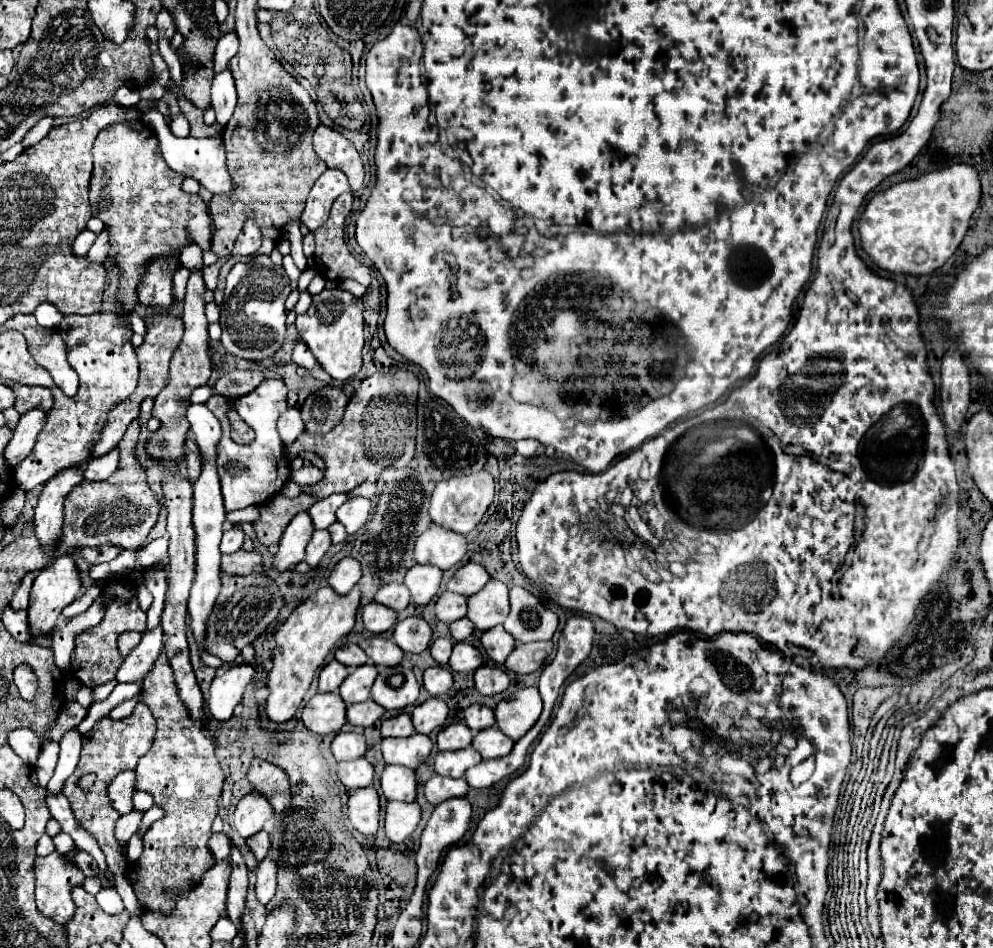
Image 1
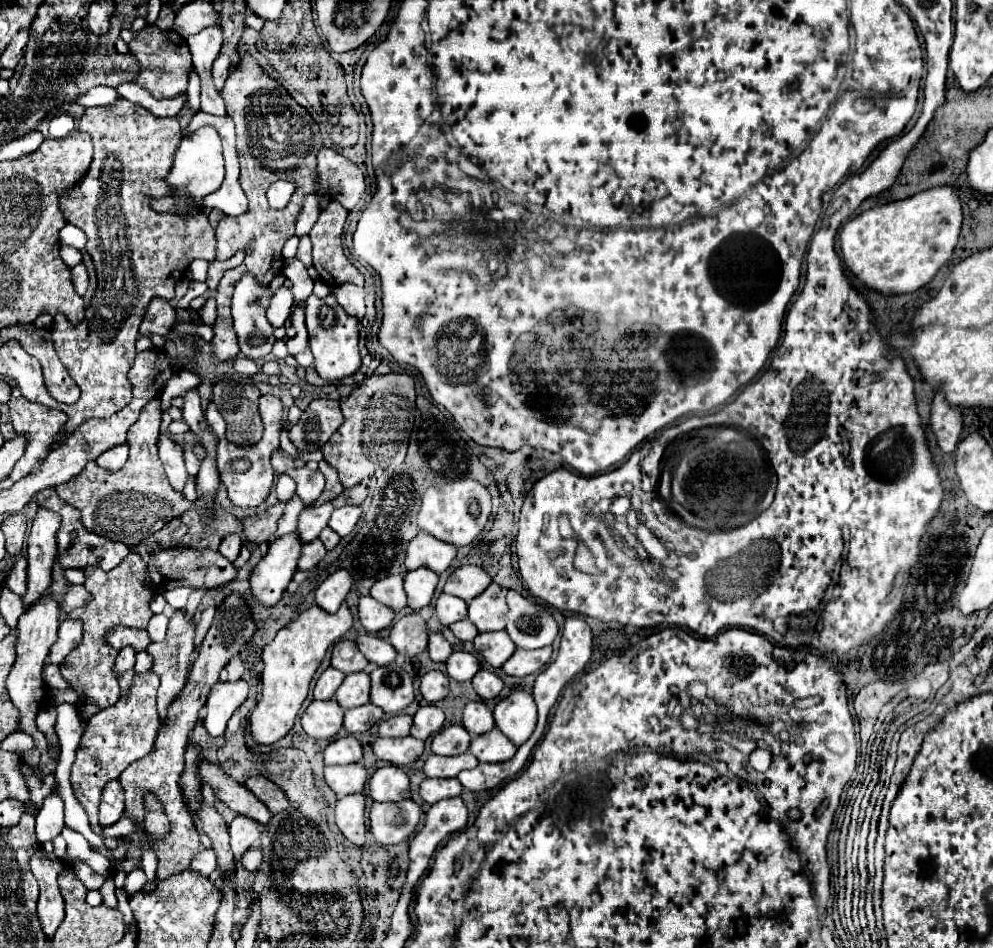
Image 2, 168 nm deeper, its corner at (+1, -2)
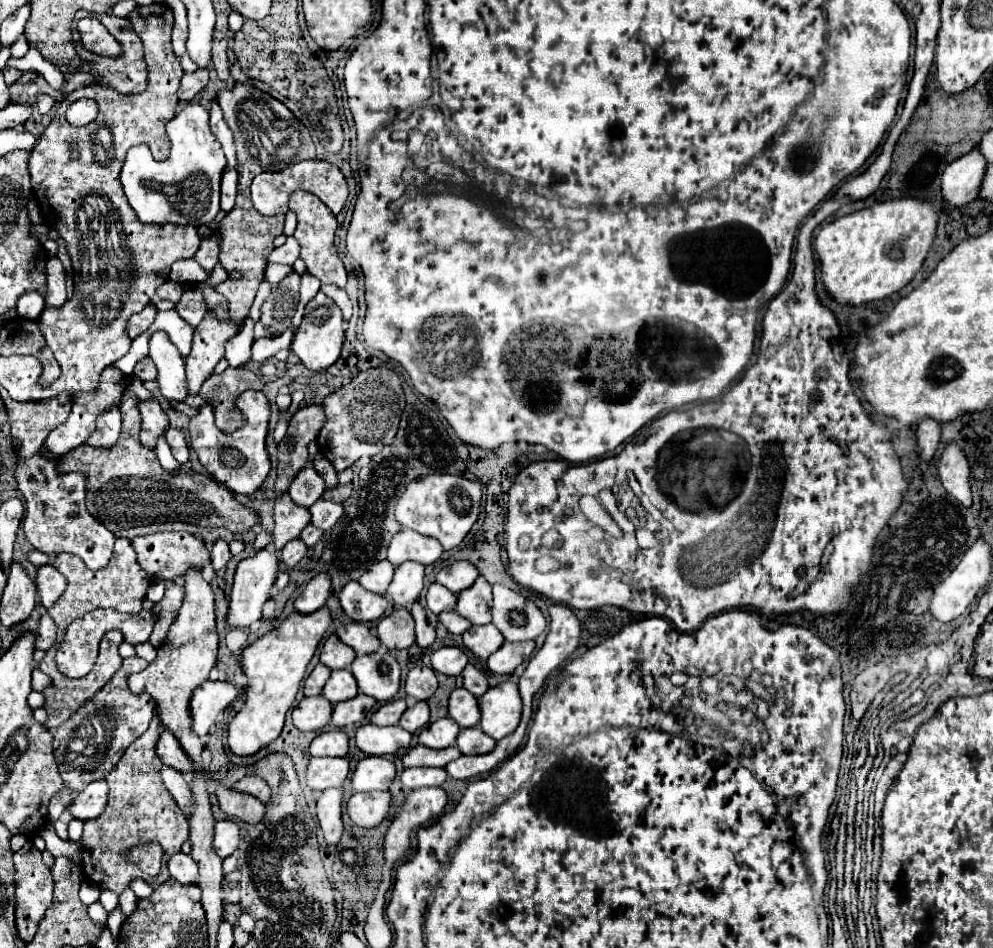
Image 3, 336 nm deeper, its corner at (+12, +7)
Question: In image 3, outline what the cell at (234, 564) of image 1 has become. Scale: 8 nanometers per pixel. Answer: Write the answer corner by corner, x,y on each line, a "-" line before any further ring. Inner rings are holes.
181,530
181,532
155,532
147,536
137,536
131,540
135,552
137,552
137,562
141,568
155,580
175,580
177,576
183,576
191,566
205,568
209,564
209,550
205,548
203,540
197,536

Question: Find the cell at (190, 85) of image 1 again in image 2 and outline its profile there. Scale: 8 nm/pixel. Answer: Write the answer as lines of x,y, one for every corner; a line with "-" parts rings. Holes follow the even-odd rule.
148,25
142,33
138,33
138,37
130,41
130,53
134,53
140,61
140,75
136,79
138,85
146,87
156,99
176,99
184,95
192,61
186,41
176,31
162,31
156,25

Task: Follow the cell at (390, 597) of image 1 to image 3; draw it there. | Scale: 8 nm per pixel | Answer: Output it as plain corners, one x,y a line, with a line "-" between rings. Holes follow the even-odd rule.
381,560
373,564
367,572
363,572
363,576
359,578
359,584
365,590
371,590
375,594
385,594
387,586
391,584
391,578
393,578
393,566
387,560

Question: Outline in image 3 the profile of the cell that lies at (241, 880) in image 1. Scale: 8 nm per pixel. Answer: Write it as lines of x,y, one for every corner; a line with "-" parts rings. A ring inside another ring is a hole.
163,766
161,768
161,778
163,778
163,784
167,786
167,790
171,792
171,796
175,798
177,806
187,816
193,810
193,802
191,802
191,788
189,788
189,782
185,780
185,776
171,766

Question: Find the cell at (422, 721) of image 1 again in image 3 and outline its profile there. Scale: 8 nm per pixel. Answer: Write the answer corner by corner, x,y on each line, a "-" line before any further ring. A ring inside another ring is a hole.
415,702
403,712
403,716
399,720
399,726
403,726
405,730
409,730
413,734
413,732
425,728
427,722
429,722
429,706
427,706
427,702

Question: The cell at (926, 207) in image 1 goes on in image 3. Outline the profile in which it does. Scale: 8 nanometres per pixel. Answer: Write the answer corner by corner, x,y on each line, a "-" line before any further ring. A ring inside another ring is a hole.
915,198
887,200
837,218
819,230
813,244
825,292
843,306
859,306
899,292
921,268
935,238
935,230
935,208

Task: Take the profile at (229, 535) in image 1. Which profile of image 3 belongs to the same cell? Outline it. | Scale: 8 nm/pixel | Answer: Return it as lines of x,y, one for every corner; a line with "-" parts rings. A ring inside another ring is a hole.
217,540
213,544
213,550
211,550
211,566
213,570
221,570
227,562
231,560
231,552
229,552
229,546
225,540

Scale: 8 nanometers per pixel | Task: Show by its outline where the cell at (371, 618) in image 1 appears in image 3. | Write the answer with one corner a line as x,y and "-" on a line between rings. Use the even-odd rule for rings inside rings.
359,582
345,584
339,590
339,604
345,610
345,614
357,622
369,622
379,620
387,610
387,598
373,594
365,590

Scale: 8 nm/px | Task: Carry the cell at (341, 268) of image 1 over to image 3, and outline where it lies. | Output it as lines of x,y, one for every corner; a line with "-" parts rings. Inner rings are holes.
295,190
291,194
289,208
297,214
297,220
299,220
293,236
297,238
297,242
301,246
301,260
305,262
307,272
317,276
321,280
321,284
335,284
339,288
345,288
347,270
335,250
335,230
337,230
335,216
329,212
329,208
323,202
317,200
317,196
313,196
311,192
303,192
303,190

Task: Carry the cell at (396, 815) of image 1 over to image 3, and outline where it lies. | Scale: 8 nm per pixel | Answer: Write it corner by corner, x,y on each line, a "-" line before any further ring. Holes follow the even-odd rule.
365,792
353,794
347,800
347,814
353,824
363,828
373,828
381,824
391,808
391,794
389,792

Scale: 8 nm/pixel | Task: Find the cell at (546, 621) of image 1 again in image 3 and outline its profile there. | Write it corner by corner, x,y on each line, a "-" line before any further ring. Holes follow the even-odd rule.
503,584
493,586
493,624
505,640
535,640
547,626
541,610

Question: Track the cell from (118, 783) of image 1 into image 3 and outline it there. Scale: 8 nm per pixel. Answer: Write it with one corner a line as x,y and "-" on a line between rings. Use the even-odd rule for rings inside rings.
105,780
91,782
81,794
75,796
73,804
69,806
69,812
77,820
91,820
95,816
101,816
107,806
109,786

